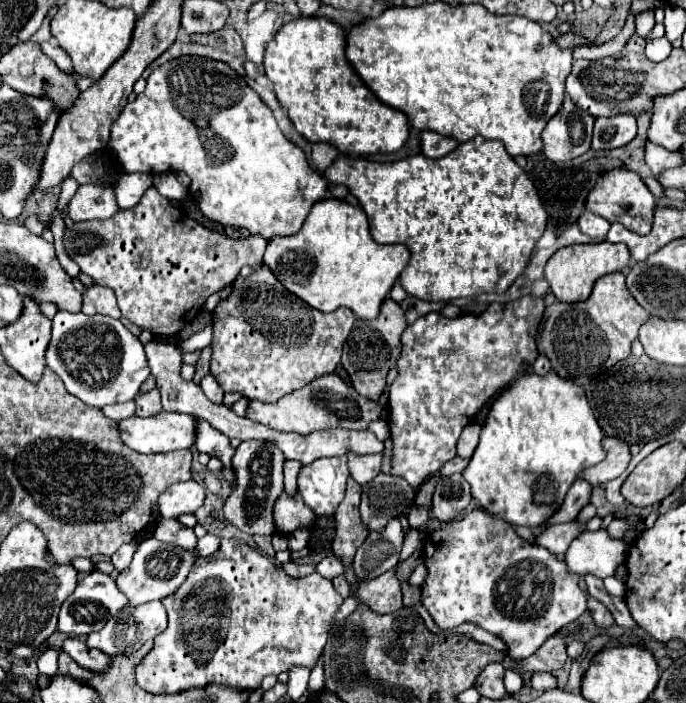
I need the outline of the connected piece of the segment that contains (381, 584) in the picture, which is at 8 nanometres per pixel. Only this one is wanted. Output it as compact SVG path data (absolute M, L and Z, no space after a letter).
M386 571L378 579L360 581L358 589L350 595L376 613L394 613L402 607L402 589L394 571Z

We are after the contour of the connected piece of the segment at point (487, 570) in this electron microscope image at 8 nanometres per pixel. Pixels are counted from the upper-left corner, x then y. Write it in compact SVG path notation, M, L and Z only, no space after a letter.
M472 509L464 517L452 519L448 525L430 531L424 543L424 565L428 575L422 583L422 605L436 625L442 631L452 631L462 623L474 623L504 639L510 659L514 661L530 657L548 637L574 623L586 611L588 595L578 587L578 575L570 575L566 565L548 549L530 545L520 539L506 521L490 517L480 509Z

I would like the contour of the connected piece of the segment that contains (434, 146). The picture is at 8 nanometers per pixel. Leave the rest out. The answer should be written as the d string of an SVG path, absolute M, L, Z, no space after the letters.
M422 131L420 133L420 149L422 149L422 155L424 157L430 157L430 159L440 159L444 155L448 155L450 151L454 151L458 143L450 137L442 137L434 131Z

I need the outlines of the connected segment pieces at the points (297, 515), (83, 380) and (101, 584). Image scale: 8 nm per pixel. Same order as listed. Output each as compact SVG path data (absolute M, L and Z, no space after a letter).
M282 493L282 497L276 501L274 505L274 521L276 521L276 533L286 533L290 535L294 529L298 527L306 527L314 521L314 513L310 511L310 507L304 505L304 501L300 499L300 495L296 497L288 497L286 493Z
M58 311L52 319L52 339L46 351L48 367L62 379L68 393L86 405L102 409L112 403L134 399L140 385L148 379L144 345L118 319L104 315L84 315Z
M92 571L84 577L84 581L78 583L74 593L62 603L60 619L58 619L58 631L62 631L68 637L84 637L92 631L100 631L110 617L114 617L122 607L128 605L126 595L118 591L116 581L100 571Z

